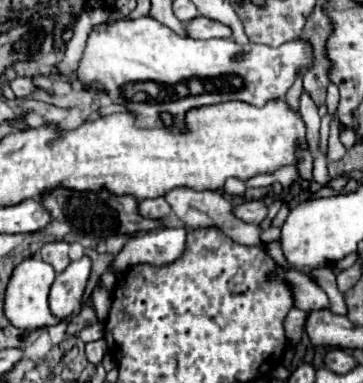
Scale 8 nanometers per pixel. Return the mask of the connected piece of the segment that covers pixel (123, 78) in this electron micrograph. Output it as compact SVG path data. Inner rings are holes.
M140 17L134 21L118 21L112 25L98 25L86 43L84 57L78 63L76 75L82 85L96 81L114 103L126 105L136 113L136 125L160 127L158 113L168 111L176 119L176 127L182 125L184 113L190 107L212 105L222 101L246 101L262 107L272 99L284 97L292 87L298 73L308 71L314 65L312 45L304 39L288 41L280 47L246 43L240 45L232 39L204 39L178 37L168 27L160 25L152 17ZM198 79L202 91L192 95L188 83ZM154 81L160 91L156 97L140 101L140 83Z

